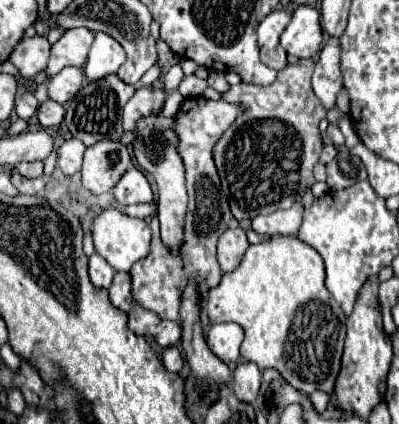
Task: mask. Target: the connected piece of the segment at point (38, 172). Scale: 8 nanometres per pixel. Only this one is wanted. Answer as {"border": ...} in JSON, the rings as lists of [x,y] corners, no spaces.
{"border":[[[21,162],[17,166],[17,170],[25,176],[25,178],[41,178],[43,176],[43,162]]]}

